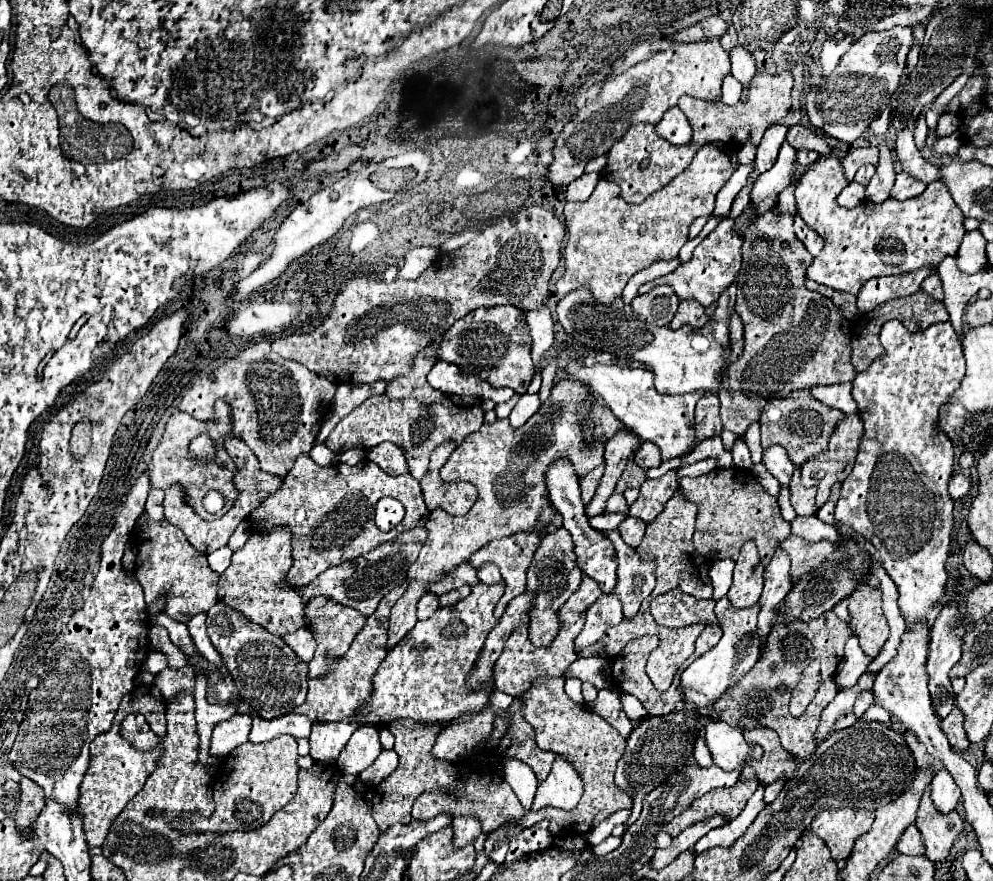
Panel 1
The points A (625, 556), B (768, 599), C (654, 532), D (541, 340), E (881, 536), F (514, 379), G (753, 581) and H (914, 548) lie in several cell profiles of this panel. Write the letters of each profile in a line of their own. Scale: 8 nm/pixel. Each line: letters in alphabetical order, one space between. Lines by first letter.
A
B
C
D
E H
F
G

